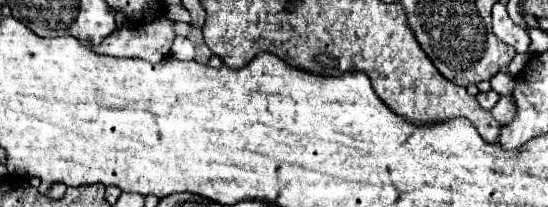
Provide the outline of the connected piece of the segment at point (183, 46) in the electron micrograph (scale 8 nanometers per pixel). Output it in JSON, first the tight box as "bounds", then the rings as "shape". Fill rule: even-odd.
{"bounds":[172,36,196,60],"shape":[[[176,36],[174,44],[172,44],[172,58],[178,58],[178,60],[194,60],[194,56],[196,56],[194,44],[188,38]]]}

